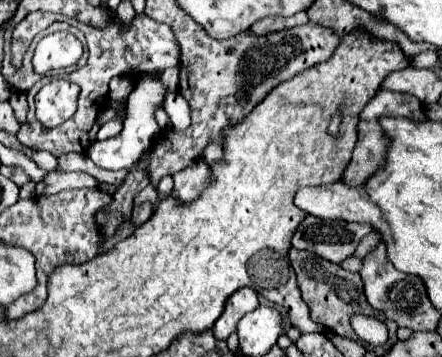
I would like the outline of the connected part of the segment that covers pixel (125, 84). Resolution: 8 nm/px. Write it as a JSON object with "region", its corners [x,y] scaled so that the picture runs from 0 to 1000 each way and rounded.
{"region":[[[267,213],[267,218],[258,218],[258,224],[249,230],[249,258],[244,258],[244,269],[265,286],[281,286],[290,277],[290,263],[299,258],[299,246],[303,246],[303,235],[299,235],[294,218]]]}

